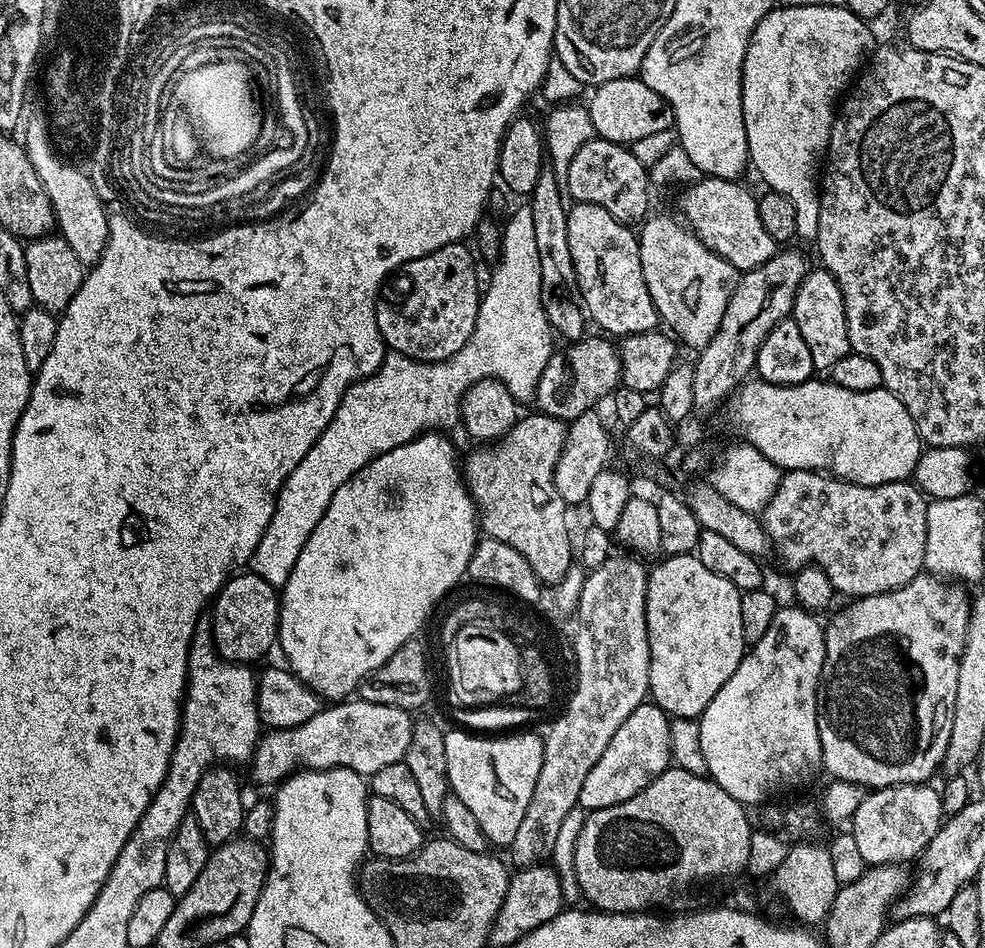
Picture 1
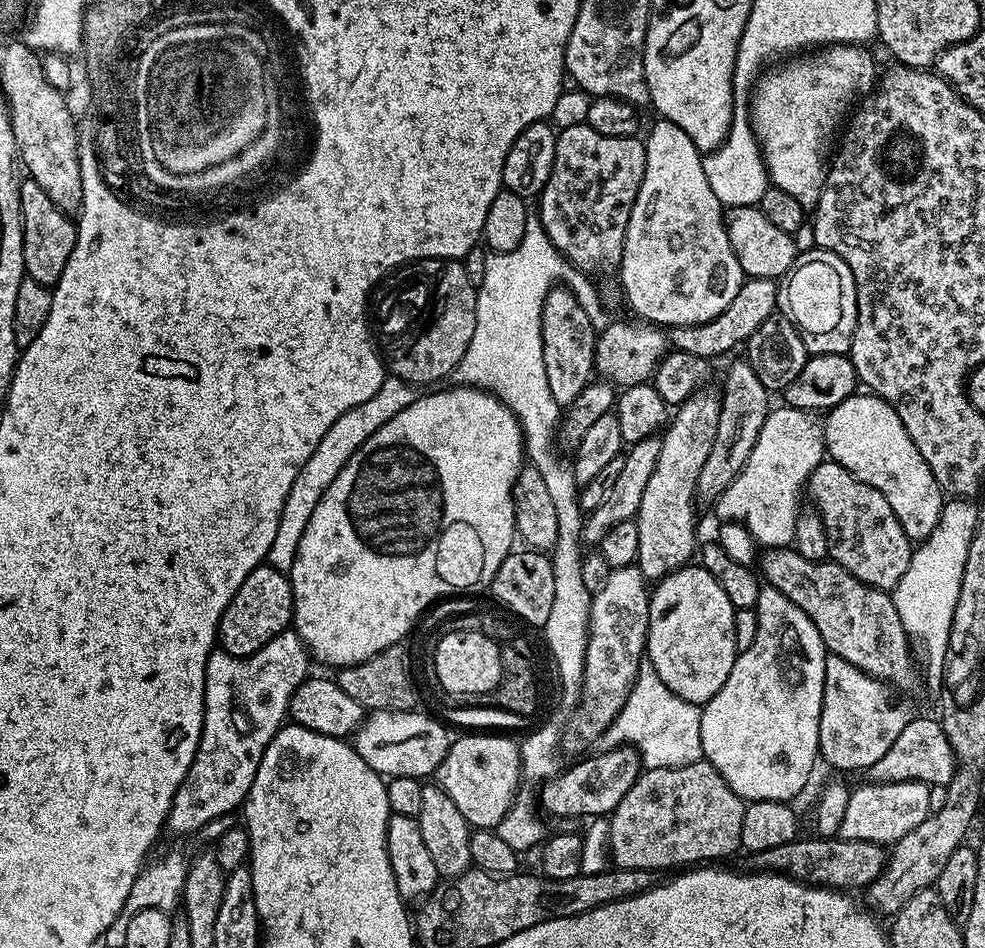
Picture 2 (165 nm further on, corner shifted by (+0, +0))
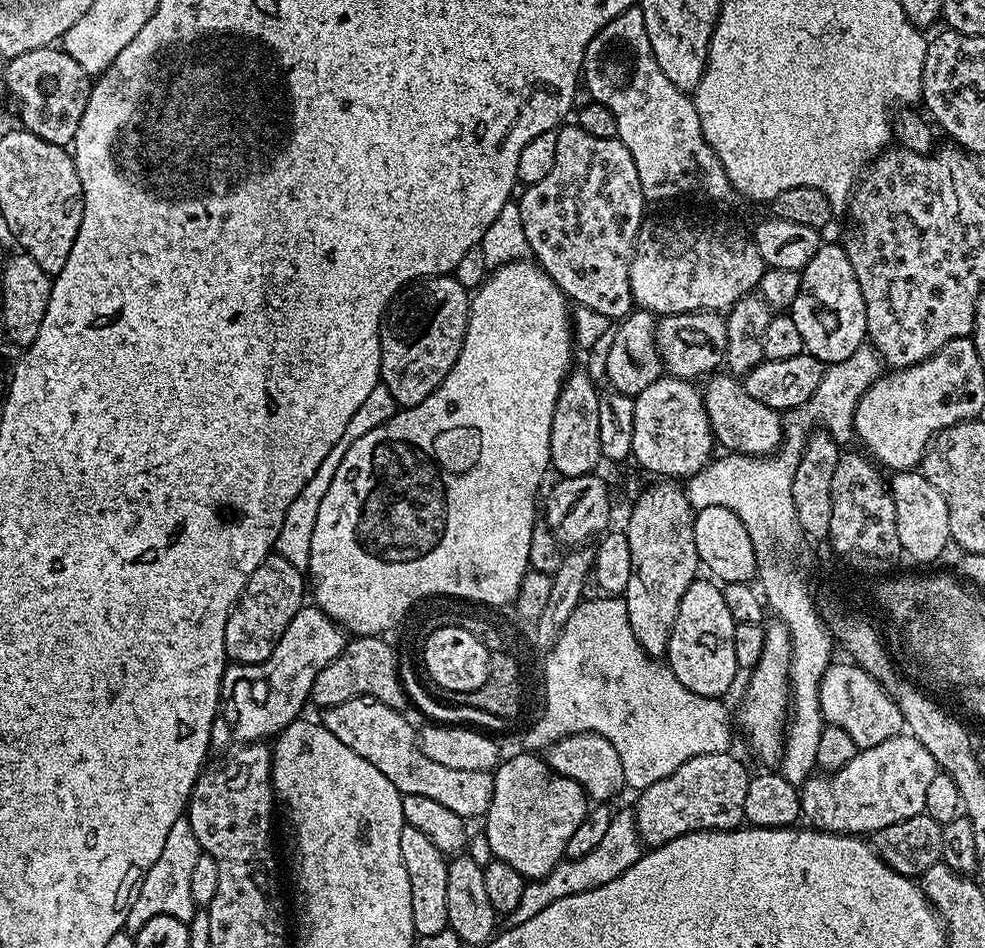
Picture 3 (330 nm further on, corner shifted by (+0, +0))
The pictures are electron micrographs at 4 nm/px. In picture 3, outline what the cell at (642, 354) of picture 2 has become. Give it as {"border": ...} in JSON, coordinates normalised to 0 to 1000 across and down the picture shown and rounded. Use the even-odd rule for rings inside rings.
{"border":[[[711,328],[703,330],[684,330],[682,333],[671,333],[666,339],[666,368],[674,381],[674,391],[679,397],[690,401],[706,402],[707,397],[718,398],[728,391],[727,387],[735,384],[737,373],[737,336],[730,328]]]}

